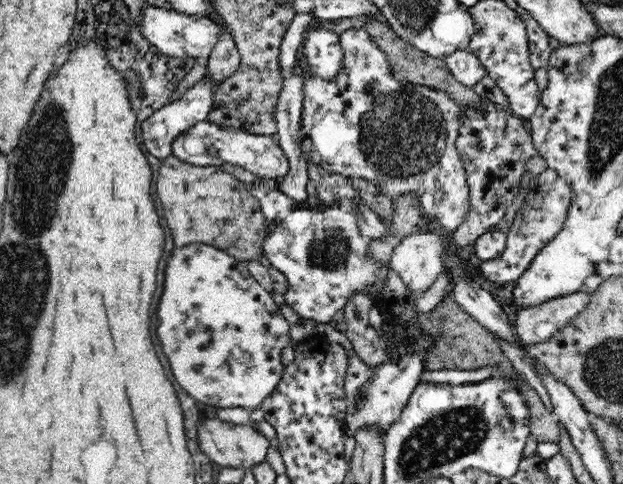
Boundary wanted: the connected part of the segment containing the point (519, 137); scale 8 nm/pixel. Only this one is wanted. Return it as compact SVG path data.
M495 106L488 111L464 108L455 147L465 166L471 203L463 222L451 232L454 249L462 249L475 244L481 234L502 220L506 208L520 191L520 178L527 171L526 163L539 153L534 141L530 142L530 132L524 128L524 122L512 116L510 110Z

